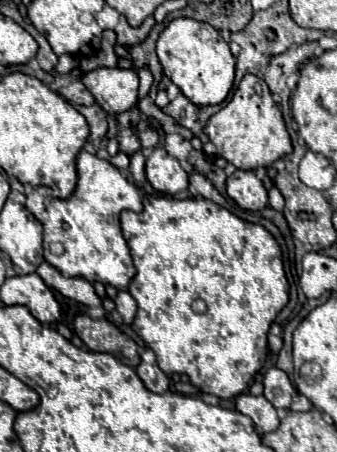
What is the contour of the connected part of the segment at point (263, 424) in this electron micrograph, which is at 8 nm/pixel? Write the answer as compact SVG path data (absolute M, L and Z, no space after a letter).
M248 393L238 395L236 397L236 411L250 417L260 435L270 433L270 431L274 431L278 427L276 409L272 407L272 403L264 395L258 395L258 397L252 397Z

